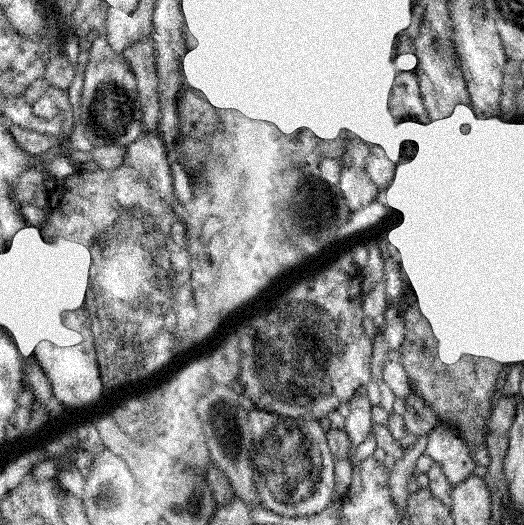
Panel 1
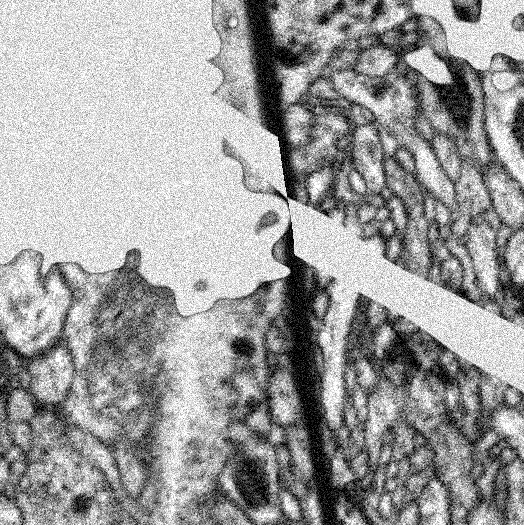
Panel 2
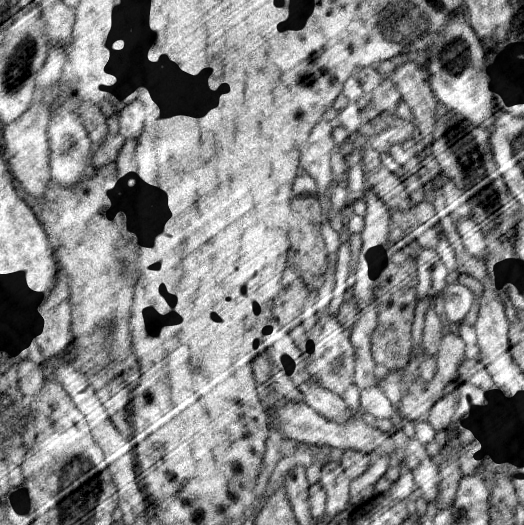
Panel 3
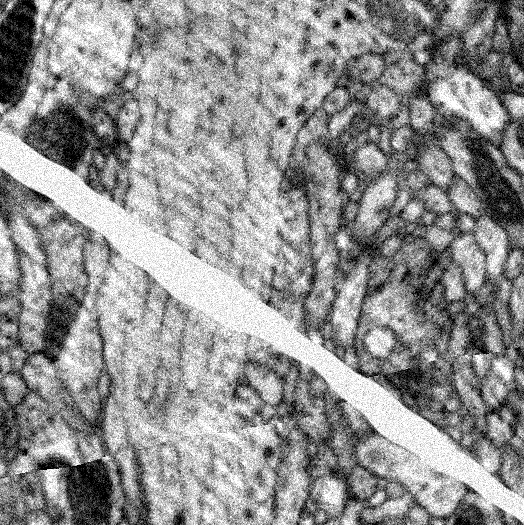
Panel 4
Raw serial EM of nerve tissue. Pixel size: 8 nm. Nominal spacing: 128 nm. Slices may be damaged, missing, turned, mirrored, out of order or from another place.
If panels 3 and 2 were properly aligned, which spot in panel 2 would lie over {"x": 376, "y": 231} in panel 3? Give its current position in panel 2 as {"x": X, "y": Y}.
{"x": 369, "y": 202}

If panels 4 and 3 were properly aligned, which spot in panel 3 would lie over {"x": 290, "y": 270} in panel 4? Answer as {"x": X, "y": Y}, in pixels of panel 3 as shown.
{"x": 301, "y": 272}

